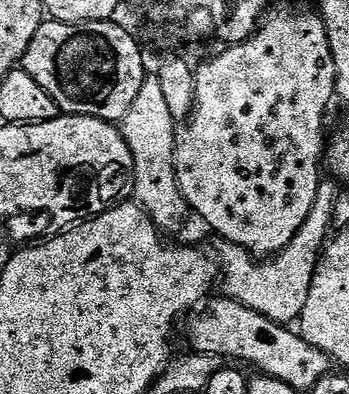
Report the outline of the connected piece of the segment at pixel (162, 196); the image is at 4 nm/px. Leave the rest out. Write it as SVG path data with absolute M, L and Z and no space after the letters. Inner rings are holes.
M145 75L142 90L138 90L138 98L134 98L134 106L130 106L118 127L130 146L130 154L134 154L135 203L147 212L161 233L178 231L183 226L184 219L190 216L190 209L182 198L174 170L178 121L170 114L159 75Z

